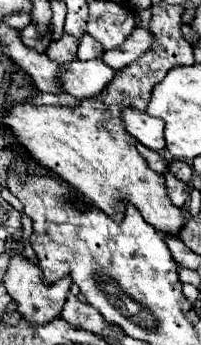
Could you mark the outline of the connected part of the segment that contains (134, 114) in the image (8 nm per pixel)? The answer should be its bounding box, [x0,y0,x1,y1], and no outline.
[122,108,166,150]

